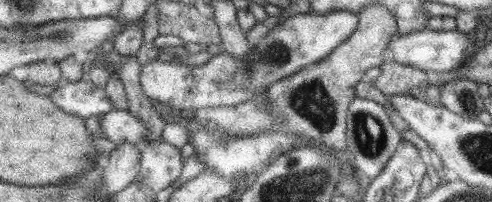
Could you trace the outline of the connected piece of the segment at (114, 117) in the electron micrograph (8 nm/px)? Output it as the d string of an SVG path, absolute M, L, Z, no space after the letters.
M112 109L99 116L101 117L99 125L105 135L104 138L112 143L143 143L146 126L126 109Z

